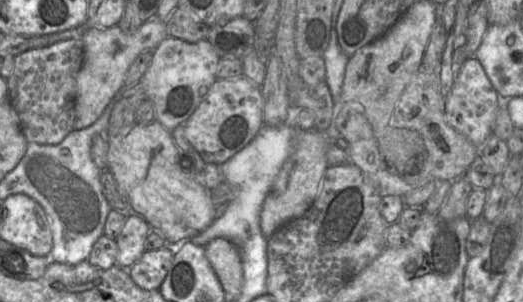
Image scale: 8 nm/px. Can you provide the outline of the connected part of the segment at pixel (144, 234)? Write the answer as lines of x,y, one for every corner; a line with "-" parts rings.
137,214
127,216
126,222
116,238
118,252
116,264
129,269
146,251
146,240
151,232
147,221

